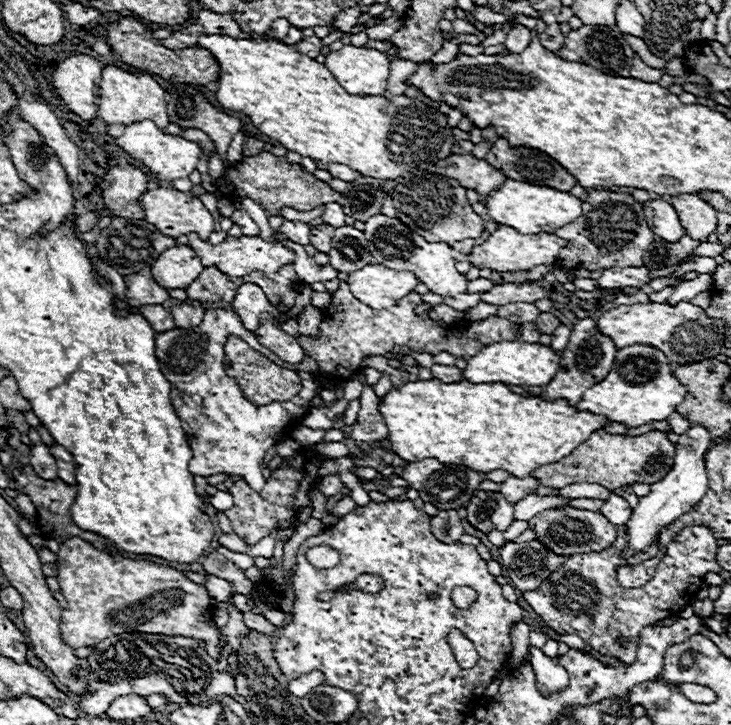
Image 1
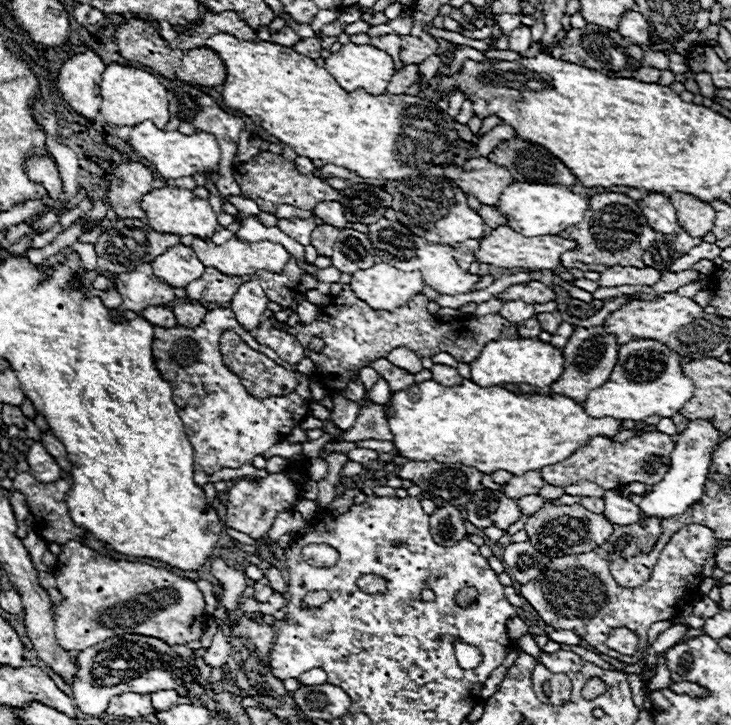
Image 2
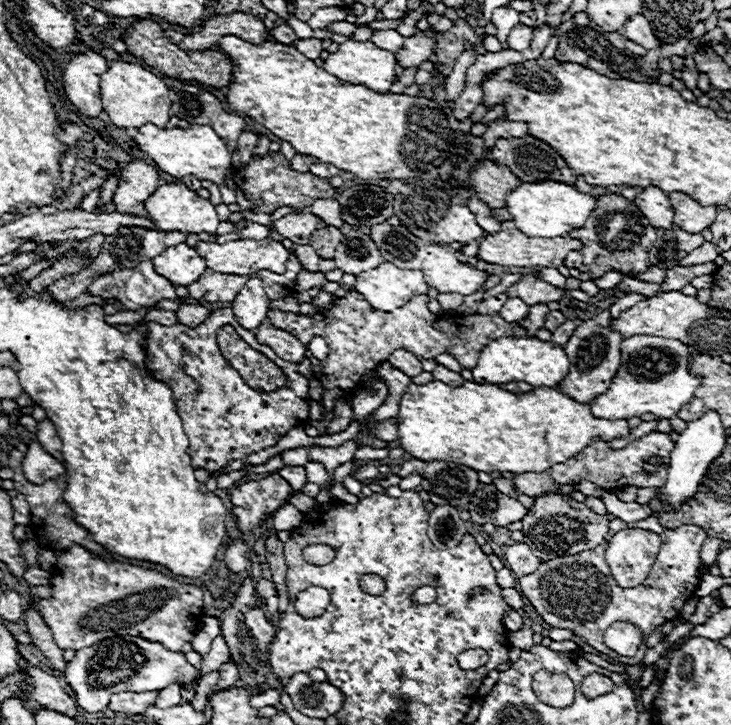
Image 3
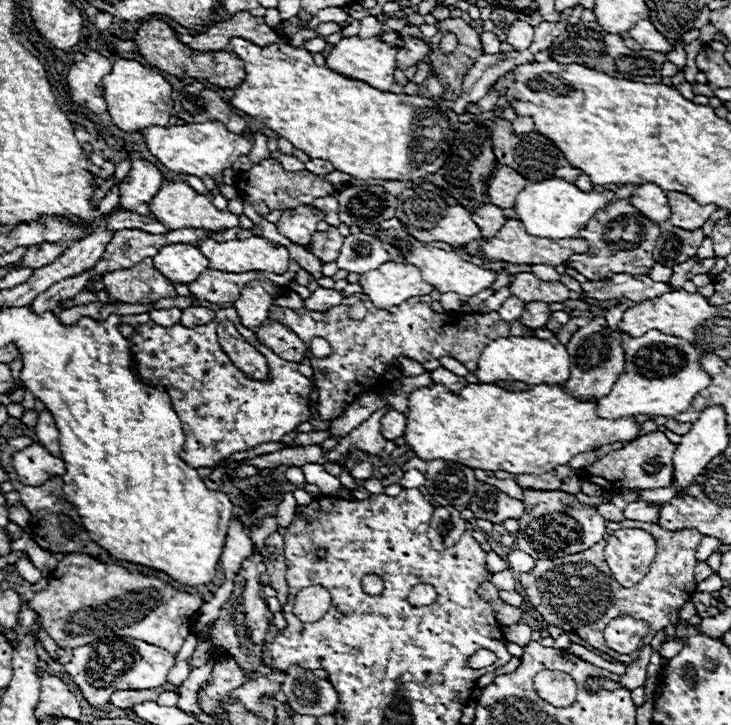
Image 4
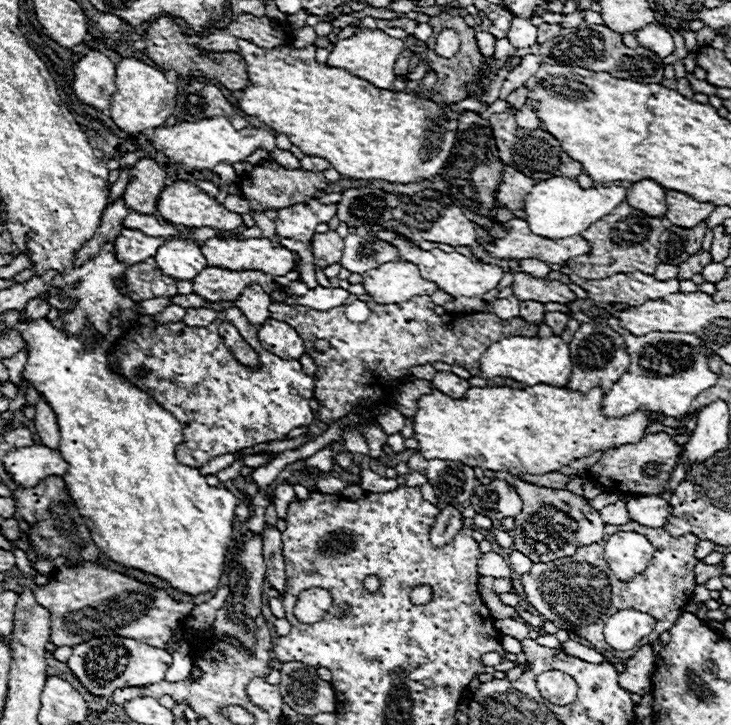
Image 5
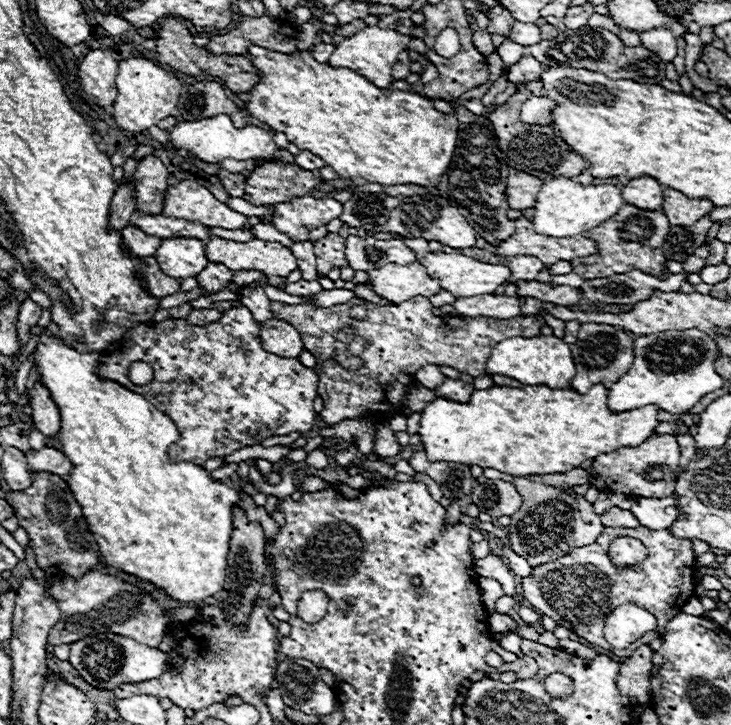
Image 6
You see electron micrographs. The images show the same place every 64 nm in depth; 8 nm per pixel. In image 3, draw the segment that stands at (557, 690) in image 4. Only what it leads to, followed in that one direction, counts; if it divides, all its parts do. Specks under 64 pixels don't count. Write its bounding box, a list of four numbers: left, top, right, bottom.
[532,670,574,708]

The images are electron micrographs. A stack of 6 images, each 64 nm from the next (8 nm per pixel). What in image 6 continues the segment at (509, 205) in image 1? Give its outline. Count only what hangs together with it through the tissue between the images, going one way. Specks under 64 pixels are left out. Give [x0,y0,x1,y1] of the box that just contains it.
[532,176,624,238]

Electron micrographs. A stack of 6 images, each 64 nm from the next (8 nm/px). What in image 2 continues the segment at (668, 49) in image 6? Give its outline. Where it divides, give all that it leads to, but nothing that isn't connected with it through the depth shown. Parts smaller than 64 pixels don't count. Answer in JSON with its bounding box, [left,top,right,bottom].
[618,10,650,44]

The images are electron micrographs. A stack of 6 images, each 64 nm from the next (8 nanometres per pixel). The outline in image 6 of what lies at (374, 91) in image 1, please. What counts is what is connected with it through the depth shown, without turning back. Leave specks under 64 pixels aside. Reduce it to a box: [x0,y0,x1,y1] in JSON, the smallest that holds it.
[328,26,410,88]

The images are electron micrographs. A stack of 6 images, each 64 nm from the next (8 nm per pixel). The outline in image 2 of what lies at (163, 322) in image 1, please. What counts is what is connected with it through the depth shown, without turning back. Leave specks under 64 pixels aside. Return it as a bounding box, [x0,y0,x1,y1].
[142,306,176,328]

